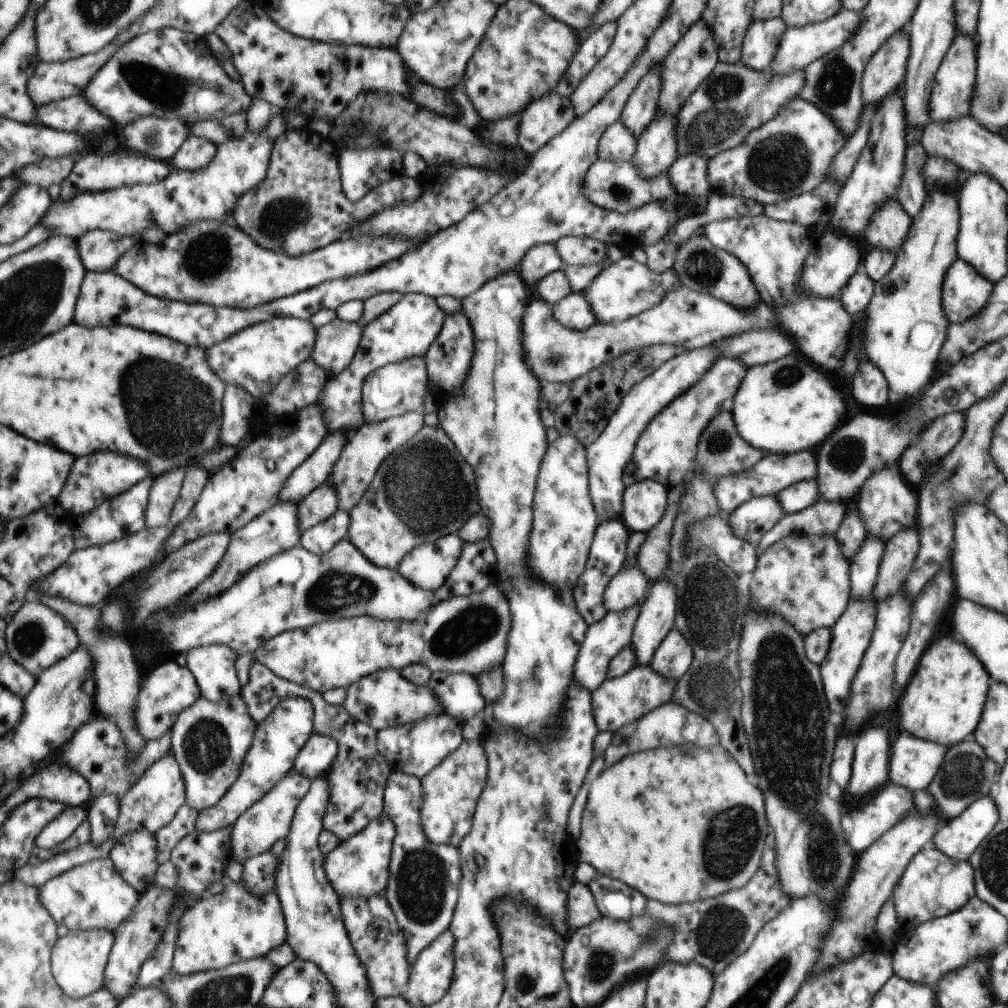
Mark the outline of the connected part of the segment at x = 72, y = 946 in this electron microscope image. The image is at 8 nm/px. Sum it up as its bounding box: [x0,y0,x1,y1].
[51,930,115,999]

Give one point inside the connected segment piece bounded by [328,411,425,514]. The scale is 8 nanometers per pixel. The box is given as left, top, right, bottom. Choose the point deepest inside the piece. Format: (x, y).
(372, 443)

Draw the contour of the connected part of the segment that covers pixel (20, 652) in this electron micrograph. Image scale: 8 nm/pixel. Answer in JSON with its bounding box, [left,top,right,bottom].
[5,599,78,676]

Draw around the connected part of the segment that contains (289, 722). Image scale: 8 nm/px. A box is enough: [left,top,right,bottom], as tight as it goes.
[194,697,314,832]

